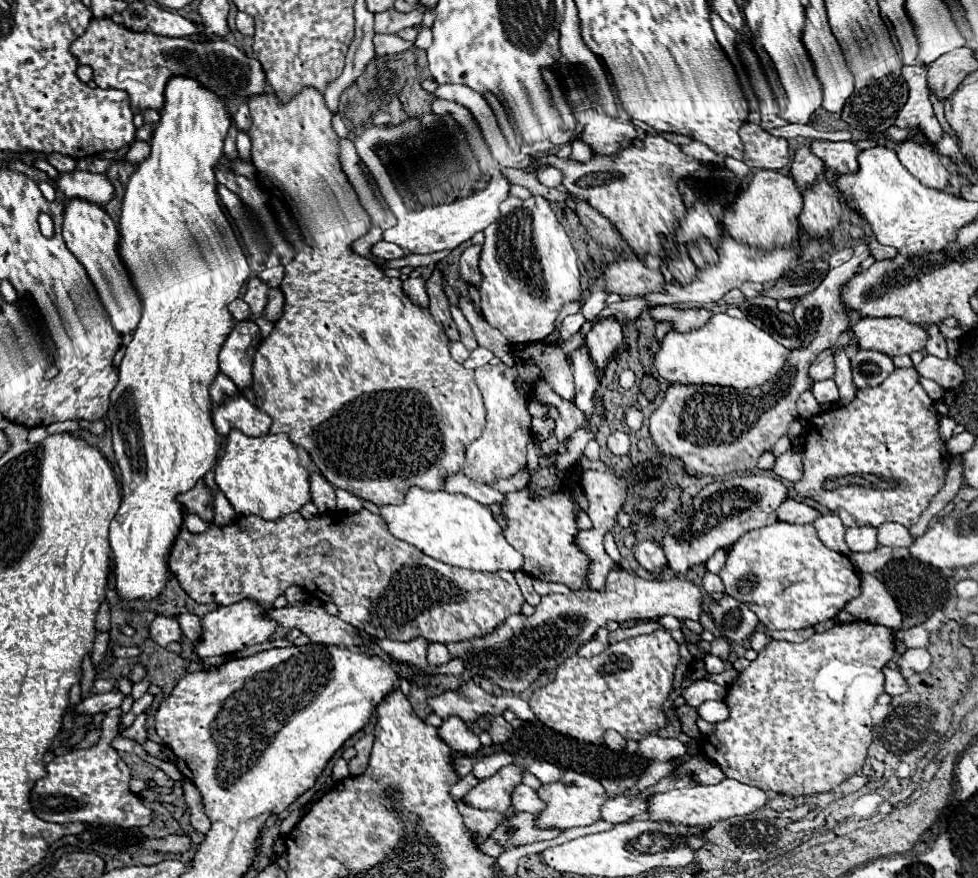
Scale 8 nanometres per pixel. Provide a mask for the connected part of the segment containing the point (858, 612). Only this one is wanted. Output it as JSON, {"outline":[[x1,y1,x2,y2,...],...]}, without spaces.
{"outline":[[861,574,861,594,847,602,845,610,851,612,857,620,883,624,895,630,895,636,900,640,896,651,900,654,906,651,901,628,903,616,899,612,899,606,873,574]]}

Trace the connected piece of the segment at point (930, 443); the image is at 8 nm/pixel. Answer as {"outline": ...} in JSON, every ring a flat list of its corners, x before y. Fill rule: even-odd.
{"outline":[[895,368,883,384,859,390,851,404,811,418,805,434,805,474,803,480,795,484,795,490,833,510,845,526,879,528,883,522,913,526,929,506,929,500,943,486,945,472,951,464,947,446,939,438,939,420,933,400,917,382,917,376,915,368]]}

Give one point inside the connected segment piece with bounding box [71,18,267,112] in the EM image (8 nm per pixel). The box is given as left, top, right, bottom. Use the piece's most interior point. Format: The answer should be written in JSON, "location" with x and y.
{"location":[141,63]}

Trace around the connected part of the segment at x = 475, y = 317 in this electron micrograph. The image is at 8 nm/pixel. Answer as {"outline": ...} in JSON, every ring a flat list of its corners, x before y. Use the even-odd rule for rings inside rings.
{"outline":[[459,296,459,308,463,310,467,322,471,324,477,342,479,342,483,348,491,350,501,362,505,362,505,364,511,366,511,364,513,364,513,356,511,356,511,344,507,342,507,338,505,338,501,332,497,332,495,328,491,328,491,326,473,310,473,304,467,302,465,296]]}

